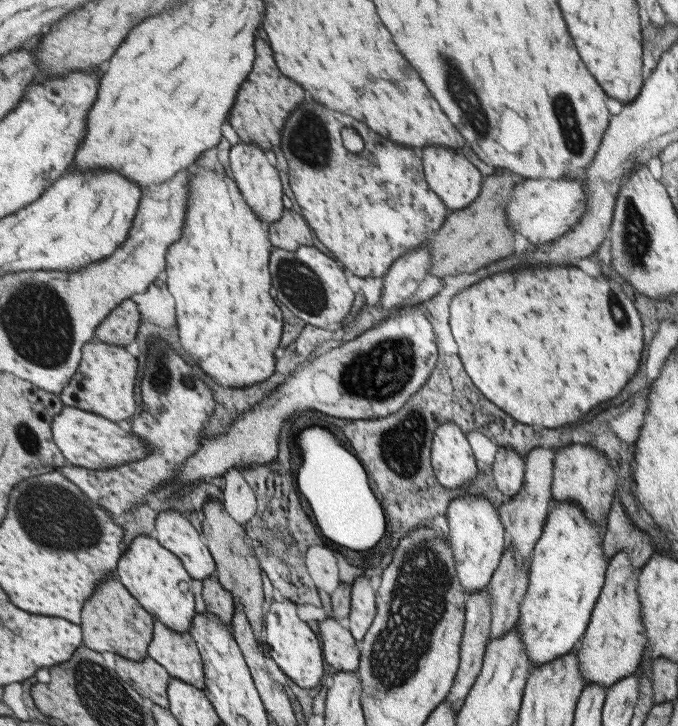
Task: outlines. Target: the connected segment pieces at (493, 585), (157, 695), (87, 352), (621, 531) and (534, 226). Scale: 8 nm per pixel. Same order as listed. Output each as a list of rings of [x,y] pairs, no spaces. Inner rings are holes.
[[[503,552],[503,556],[499,559],[499,566],[493,571],[484,589],[492,603],[491,638],[503,637],[505,633],[511,631],[519,623],[520,602],[524,600],[524,594],[528,590],[527,561],[517,563],[513,554]]]
[[[148,656],[143,662],[134,661],[130,658],[116,657],[116,667],[122,680],[130,685],[130,689],[137,696],[149,698],[154,704],[169,708],[169,671],[157,659]]]
[[[95,338],[84,346],[83,361],[63,392],[63,402],[67,406],[77,406],[81,410],[93,410],[95,414],[103,414],[113,422],[127,420],[140,412],[135,402],[137,370],[137,357],[131,354],[127,347]]]
[[[619,499],[612,502],[612,509],[605,516],[603,549],[610,557],[615,553],[626,552],[632,565],[641,569],[647,558],[653,554],[651,538],[641,532],[633,530],[633,524],[625,516]]]
[[[579,175],[557,180],[524,179],[512,188],[504,212],[507,214],[509,226],[525,236],[529,242],[549,242],[568,233],[578,223],[585,212],[587,196]]]

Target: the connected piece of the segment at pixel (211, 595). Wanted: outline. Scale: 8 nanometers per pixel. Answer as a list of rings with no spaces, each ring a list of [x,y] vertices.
[[[216,574],[202,580],[200,594],[206,610],[221,618],[226,624],[229,624],[234,611],[234,600],[231,593],[227,592],[218,583],[218,576]]]

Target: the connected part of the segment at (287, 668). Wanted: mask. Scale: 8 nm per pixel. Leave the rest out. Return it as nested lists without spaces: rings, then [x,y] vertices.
[[[283,599],[281,602],[273,601],[269,604],[269,611],[265,614],[265,636],[262,640],[269,648],[269,658],[279,666],[286,676],[299,688],[315,688],[323,676],[323,659],[321,649],[315,634],[307,628],[305,622],[297,618],[295,614],[295,603]]]

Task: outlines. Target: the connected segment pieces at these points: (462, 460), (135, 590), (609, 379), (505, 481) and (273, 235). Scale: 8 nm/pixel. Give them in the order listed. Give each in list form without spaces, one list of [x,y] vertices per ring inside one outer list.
[[[453,422],[439,424],[431,444],[431,466],[436,481],[446,489],[467,485],[475,478],[477,465],[460,427]]]
[[[144,535],[135,538],[124,551],[125,558],[119,561],[117,574],[129,592],[156,618],[172,631],[185,632],[192,626],[193,594],[187,590],[191,578],[182,562],[168,548],[161,546],[155,538]]]
[[[573,266],[519,268],[515,272],[501,272],[491,278],[485,278],[479,284],[473,284],[467,290],[459,292],[457,298],[453,298],[453,318],[449,318],[449,322],[453,322],[453,338],[457,338],[457,346],[461,346],[461,362],[465,362],[465,370],[469,370],[469,378],[473,378],[473,386],[477,386],[477,390],[481,390],[485,394],[485,398],[489,398],[495,406],[501,406],[501,411],[505,410],[505,414],[513,418],[515,422],[537,429],[556,429],[568,426],[570,423],[575,423],[581,414],[595,408],[597,404],[601,404],[609,398],[615,398],[619,394],[619,390],[625,386],[625,382],[631,378],[631,374],[635,374],[635,370],[639,366],[641,346],[643,346],[639,314],[637,314],[633,302],[623,294],[621,286],[613,280],[607,280],[605,276],[591,278]]]
[[[498,447],[492,464],[496,487],[508,497],[517,494],[524,482],[524,458],[511,449]]]
[[[285,209],[284,216],[269,224],[269,242],[273,243],[274,248],[283,249],[289,252],[299,249],[299,246],[311,246],[313,236],[303,218]]]

